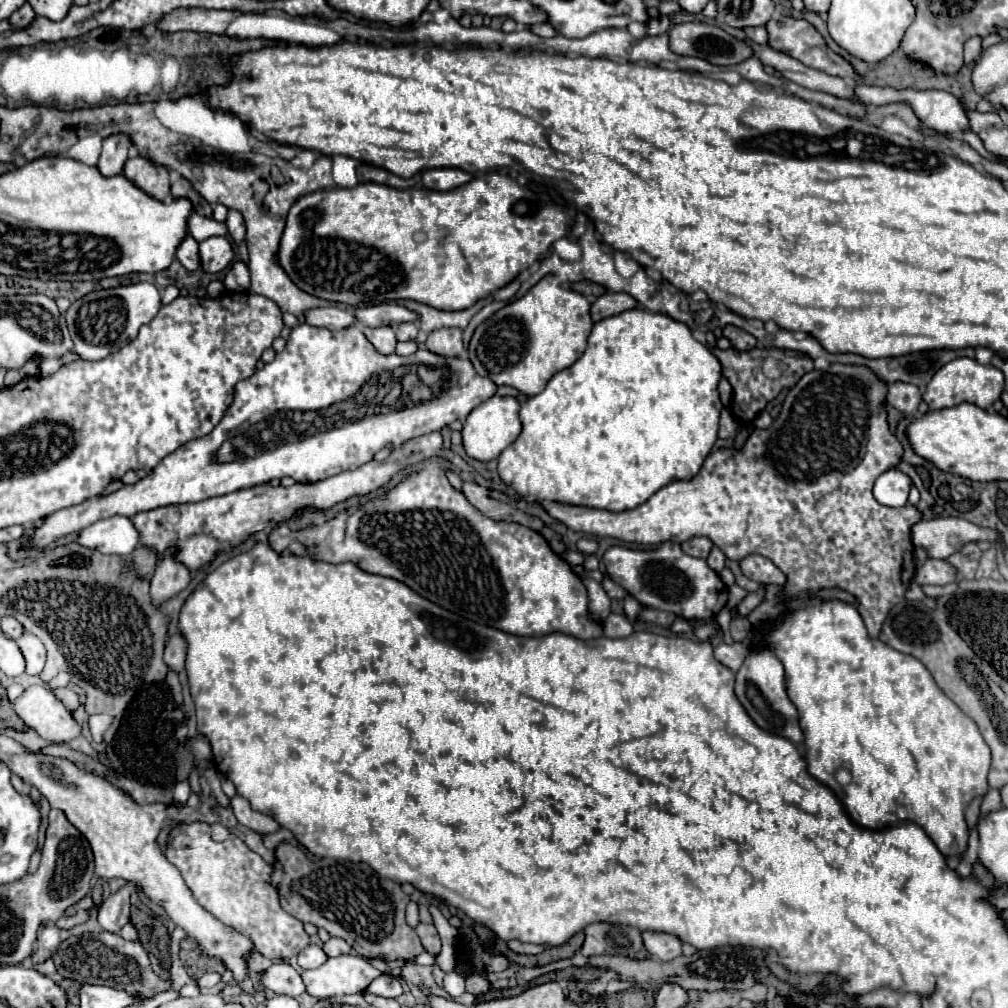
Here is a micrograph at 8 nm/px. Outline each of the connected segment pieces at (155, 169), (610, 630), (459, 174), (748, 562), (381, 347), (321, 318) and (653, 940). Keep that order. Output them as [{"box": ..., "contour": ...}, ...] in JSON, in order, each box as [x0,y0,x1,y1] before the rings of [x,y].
[{"box":[123,156,169,202],"contour":[[[131,156],[123,166],[123,176],[159,202],[169,198],[169,172],[163,166],[153,166],[141,156]]]},{"box":[603,614,635,638],"contour":[[[611,614],[603,622],[603,626],[605,626],[605,636],[609,636],[609,638],[627,638],[635,632],[633,624],[621,614]]]},{"box":[423,168,471,190],"contour":[[[435,168],[423,172],[423,186],[427,190],[453,190],[471,180],[471,174],[459,168]]]},{"box":[739,554,785,586],"contour":[[[751,554],[751,556],[743,558],[739,562],[739,566],[747,578],[751,578],[759,584],[779,584],[781,586],[785,582],[785,574],[777,566],[773,566],[773,562],[767,560],[765,556]]]},{"box":[363,328,395,356],"contour":[[[363,328],[363,334],[365,338],[375,346],[377,352],[383,352],[383,356],[387,354],[393,354],[395,352],[395,330],[393,328]]]},{"box":[305,308,359,330],"contour":[[[315,308],[305,312],[305,322],[313,324],[313,326],[323,326],[329,330],[343,330],[343,328],[353,328],[359,324],[359,320],[355,320],[355,312],[353,310],[343,310],[343,308]]]},{"box":[643,930,681,960],"contour":[[[645,930],[643,932],[643,944],[645,944],[645,950],[659,960],[673,960],[681,954],[681,942],[673,934]]]}]

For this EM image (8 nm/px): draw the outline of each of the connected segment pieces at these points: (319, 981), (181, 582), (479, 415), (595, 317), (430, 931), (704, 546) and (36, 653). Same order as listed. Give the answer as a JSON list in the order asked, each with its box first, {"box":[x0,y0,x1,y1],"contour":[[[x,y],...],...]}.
[{"box":[303,954,381,998],"contour":[[[343,954],[329,958],[317,970],[305,970],[303,982],[307,992],[315,998],[359,994],[363,992],[381,972],[373,968],[365,958],[355,954]]]},{"box":[151,550,191,608],"contour":[[[169,550],[157,564],[155,574],[151,578],[151,604],[155,604],[155,608],[161,608],[163,602],[175,598],[179,592],[183,592],[189,582],[191,582],[191,574],[189,570],[173,560],[173,550]]]},{"box":[461,396,521,462],"contour":[[[491,396],[489,400],[485,400],[477,408],[473,408],[473,412],[463,422],[463,430],[461,430],[467,456],[471,456],[475,460],[483,460],[483,462],[499,458],[499,454],[507,446],[511,446],[521,434],[519,408],[521,406],[519,406],[517,398],[513,398],[513,396]]]},{"box":[591,292,637,322],"contour":[[[605,292],[599,298],[595,298],[591,304],[591,320],[599,322],[607,316],[619,314],[619,312],[635,308],[635,306],[637,306],[637,302],[625,292]]]},{"box":[415,922,441,956],"contour":[[[419,922],[415,930],[417,930],[417,934],[419,934],[419,938],[421,938],[423,946],[425,946],[425,950],[431,952],[433,956],[437,956],[441,952],[441,940],[439,940],[439,934],[437,934],[435,926]]]},{"box":[681,538,713,558],"contour":[[[691,538],[691,540],[685,540],[683,544],[681,544],[681,548],[683,548],[683,552],[687,552],[689,556],[695,556],[695,558],[707,558],[709,556],[709,552],[711,552],[711,548],[713,548],[713,544],[711,544],[711,540],[707,540],[707,538]]]},{"box":[17,632,45,676],"contour":[[[23,632],[21,638],[17,638],[17,646],[21,648],[23,656],[25,656],[25,662],[27,662],[27,674],[29,676],[39,676],[43,666],[45,666],[45,648],[43,648],[43,642],[33,636],[33,634],[27,634]]]}]

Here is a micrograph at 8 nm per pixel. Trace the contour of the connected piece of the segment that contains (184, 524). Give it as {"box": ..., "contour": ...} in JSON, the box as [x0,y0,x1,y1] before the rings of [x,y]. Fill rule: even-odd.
{"box":[133,432,445,572],"contour":[[[431,432],[427,436],[419,436],[407,442],[403,448],[393,450],[386,460],[381,462],[371,460],[353,472],[341,472],[337,476],[331,476],[327,480],[319,480],[313,484],[293,484],[289,488],[259,484],[259,486],[243,488],[243,490],[209,498],[203,502],[195,502],[195,504],[163,506],[163,508],[137,514],[133,518],[133,524],[135,528],[139,528],[139,544],[155,550],[157,556],[163,556],[167,548],[179,548],[179,560],[183,560],[183,564],[191,572],[197,572],[209,562],[213,562],[221,552],[229,552],[239,544],[247,544],[247,542],[253,544],[259,538],[259,534],[269,534],[273,526],[289,522],[297,514],[303,514],[305,510],[325,512],[349,498],[367,496],[387,486],[391,478],[397,474],[397,468],[401,470],[425,458],[425,454],[419,454],[419,452],[427,452],[427,458],[433,458],[433,452],[435,456],[439,456],[439,454],[445,454],[445,451],[441,433]],[[219,536],[225,536],[225,540],[219,540]]]}

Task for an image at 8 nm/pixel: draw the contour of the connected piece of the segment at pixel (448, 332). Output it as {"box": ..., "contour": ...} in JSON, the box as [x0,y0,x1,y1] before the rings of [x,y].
{"box":[425,328,465,356],"contour":[[[439,328],[439,330],[433,330],[429,334],[425,346],[427,346],[429,352],[435,352],[439,356],[463,356],[465,354],[459,328]]]}

